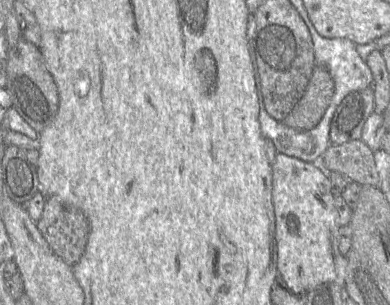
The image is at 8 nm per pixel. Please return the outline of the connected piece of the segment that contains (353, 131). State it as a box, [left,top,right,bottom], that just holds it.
[330,89,374,145]

